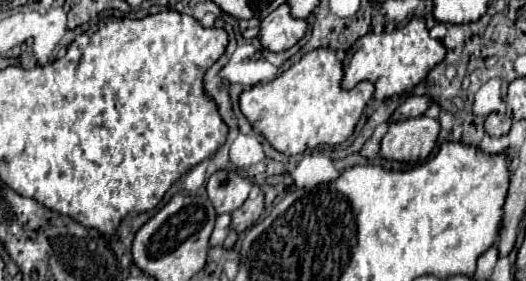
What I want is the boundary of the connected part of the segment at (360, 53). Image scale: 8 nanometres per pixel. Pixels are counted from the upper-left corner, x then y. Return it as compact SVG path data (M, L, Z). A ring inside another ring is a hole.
M417 16L411 18L411 22L407 22L403 28L395 28L391 34L367 34L359 38L355 46L357 48L353 48L345 60L341 86L351 90L361 80L371 80L375 86L373 100L385 100L409 92L429 74L435 64L441 62L441 58L445 58L443 42L433 40L425 28L425 20Z

